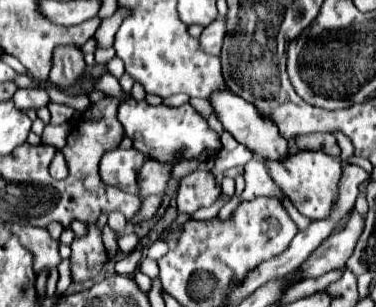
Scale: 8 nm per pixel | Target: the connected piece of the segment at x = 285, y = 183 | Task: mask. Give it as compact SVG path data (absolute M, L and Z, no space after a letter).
M296 152L278 164L268 162L268 168L272 180L284 190L300 214L310 220L324 220L330 216L342 178L342 164L338 158L326 152Z

